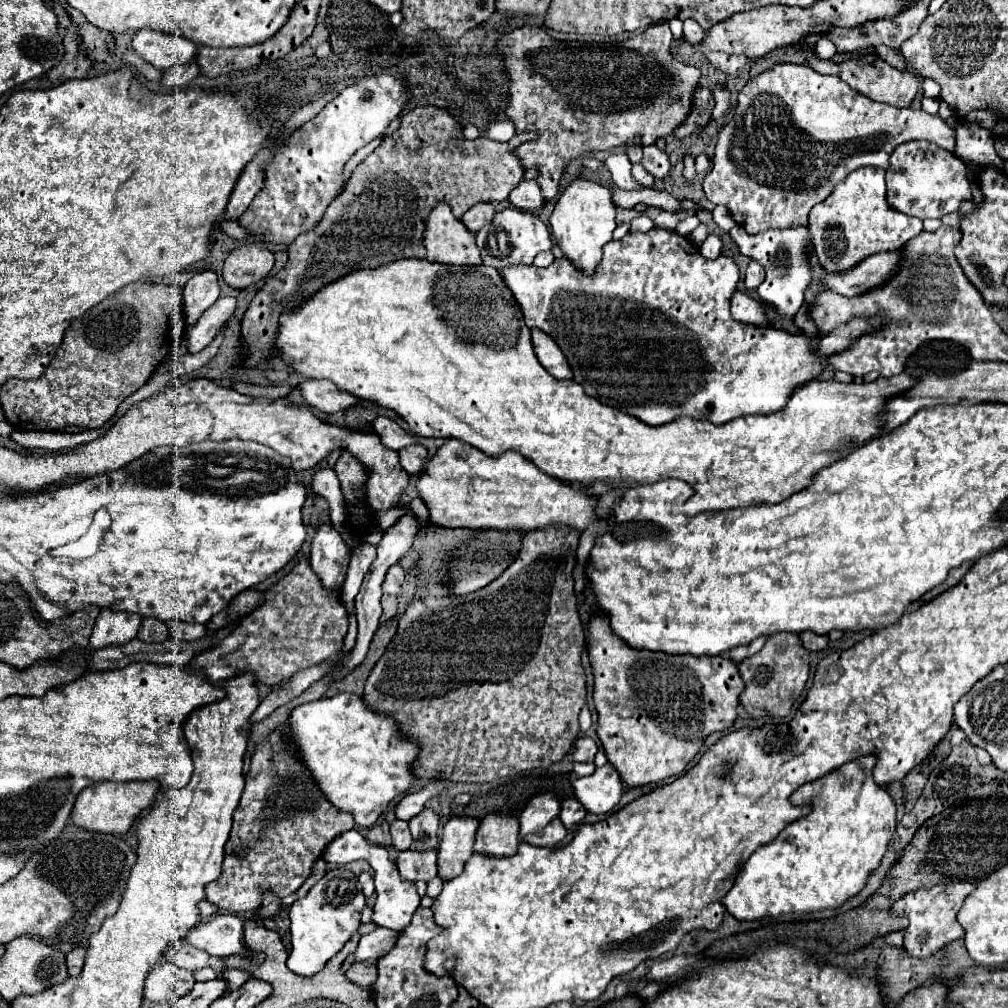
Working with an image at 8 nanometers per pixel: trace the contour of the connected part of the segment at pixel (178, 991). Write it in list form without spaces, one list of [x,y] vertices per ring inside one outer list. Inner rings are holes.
[[[161,961],[149,971],[145,979],[145,999],[157,1003],[173,1003],[177,995],[183,995],[193,987],[195,979],[191,971],[183,971],[169,961]]]

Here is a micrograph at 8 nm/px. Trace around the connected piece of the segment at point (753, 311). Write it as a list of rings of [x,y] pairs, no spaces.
[[[735,291],[731,297],[731,315],[735,321],[749,323],[749,325],[767,325],[763,305],[749,297],[747,293]]]

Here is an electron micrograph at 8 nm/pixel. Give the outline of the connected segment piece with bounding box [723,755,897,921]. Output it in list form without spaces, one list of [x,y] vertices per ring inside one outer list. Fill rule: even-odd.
[[[877,755],[857,757],[791,795],[791,803],[795,807],[807,805],[809,813],[791,821],[773,843],[749,857],[737,883],[723,899],[735,919],[755,921],[785,913],[837,909],[863,889],[897,825],[893,797],[887,787],[877,785],[873,779],[875,765]]]

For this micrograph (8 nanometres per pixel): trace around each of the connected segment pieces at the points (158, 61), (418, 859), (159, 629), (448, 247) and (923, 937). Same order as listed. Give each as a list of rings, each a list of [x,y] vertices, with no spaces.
[[[149,29],[135,31],[133,49],[153,67],[165,71],[173,65],[183,65],[195,59],[197,45],[189,43],[185,37],[155,33]]]
[[[403,851],[399,853],[395,865],[407,881],[431,881],[437,877],[437,851]]]
[[[143,617],[137,639],[145,643],[163,643],[165,639],[169,639],[169,627],[155,617]]]
[[[439,203],[427,219],[425,229],[427,259],[445,265],[481,265],[483,257],[475,245],[475,235],[451,213],[447,203]]]
[[[951,883],[947,887],[933,887],[933,889],[919,889],[915,893],[909,893],[901,899],[897,899],[891,907],[893,917],[905,917],[909,921],[905,929],[905,939],[903,939],[903,949],[919,959],[931,957],[937,951],[941,951],[947,943],[961,939],[965,935],[965,929],[957,921],[957,913],[963,907],[965,897],[969,891],[973,891],[975,885],[971,883]]]

